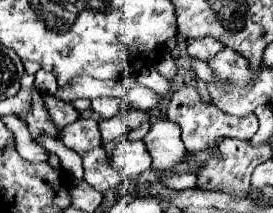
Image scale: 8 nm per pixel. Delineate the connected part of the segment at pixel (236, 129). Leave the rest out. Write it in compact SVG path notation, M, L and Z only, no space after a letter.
M181 88L181 90L173 92L173 96L169 98L169 104L167 104L167 118L171 122L179 124L181 140L189 154L197 154L207 148L213 148L217 144L217 140L225 138L225 136L247 140L257 132L257 116L255 114L237 118L237 116L229 116L229 114L221 112L217 106L205 106L199 100L199 92L195 88Z

